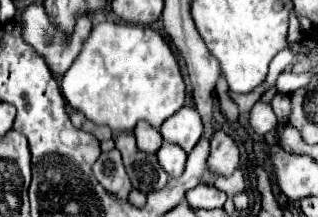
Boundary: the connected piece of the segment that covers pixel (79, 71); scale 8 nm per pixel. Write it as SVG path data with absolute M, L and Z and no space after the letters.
M100 22L98 26L94 26L78 60L62 76L60 88L64 98L74 110L82 112L94 124L108 126L114 132L132 132L138 120L146 120L150 126L158 128L166 118L178 112L186 102L184 80L182 80L176 56L172 54L168 42L156 30L146 26L136 26L136 24Z

